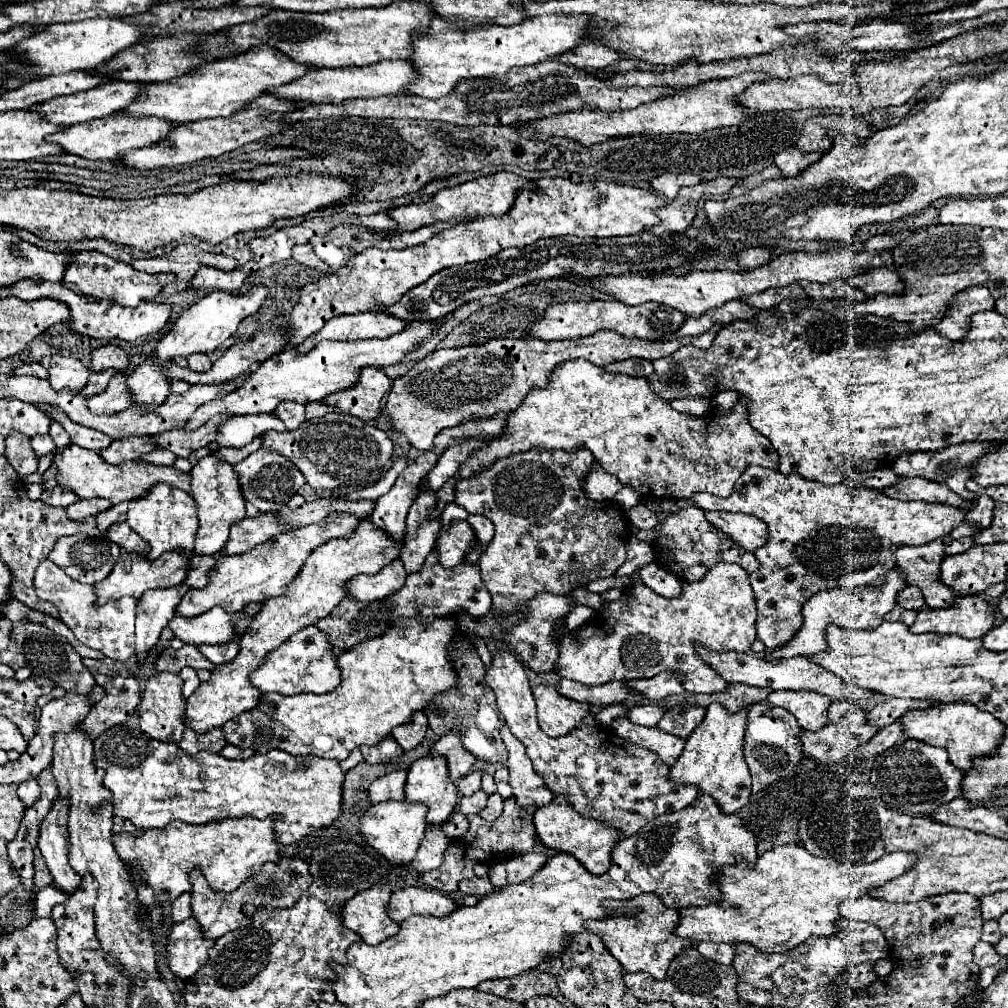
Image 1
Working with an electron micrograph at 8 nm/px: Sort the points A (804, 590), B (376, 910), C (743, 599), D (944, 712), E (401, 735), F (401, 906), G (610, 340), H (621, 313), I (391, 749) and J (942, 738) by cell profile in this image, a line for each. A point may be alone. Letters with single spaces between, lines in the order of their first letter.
A
B
C
D J
E
F
G
H
I

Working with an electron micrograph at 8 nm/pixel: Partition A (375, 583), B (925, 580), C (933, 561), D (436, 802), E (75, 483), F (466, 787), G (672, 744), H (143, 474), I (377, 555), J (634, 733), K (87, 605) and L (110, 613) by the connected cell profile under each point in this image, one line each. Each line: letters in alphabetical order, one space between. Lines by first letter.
A
B C
D
E H
F
G J
I
K L

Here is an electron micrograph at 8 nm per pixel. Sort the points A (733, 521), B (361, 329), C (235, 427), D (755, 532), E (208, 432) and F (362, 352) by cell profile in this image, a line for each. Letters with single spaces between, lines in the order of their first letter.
A D
B
C
E
F

